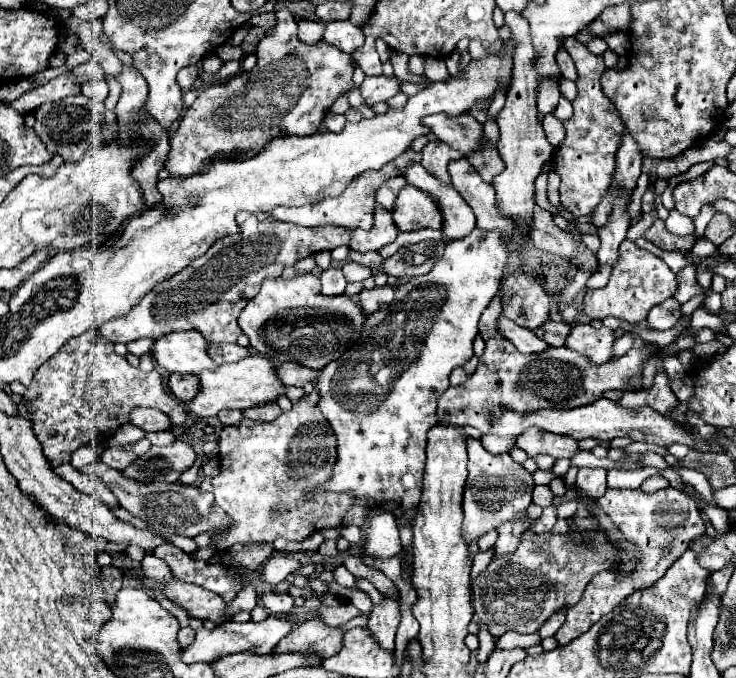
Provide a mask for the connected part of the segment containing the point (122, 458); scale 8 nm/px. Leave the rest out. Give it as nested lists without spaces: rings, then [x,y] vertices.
[[[115,447],[105,449],[103,455],[101,455],[101,461],[103,461],[105,465],[109,465],[109,467],[113,467],[113,469],[119,469],[119,471],[123,471],[125,467],[129,467],[135,459],[137,459],[135,453],[131,453],[131,451],[119,451],[119,449],[115,449]]]

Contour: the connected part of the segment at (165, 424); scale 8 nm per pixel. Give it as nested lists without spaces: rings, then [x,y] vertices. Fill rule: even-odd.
[[[149,407],[133,409],[129,423],[143,429],[143,431],[165,431],[165,429],[171,427],[171,421],[163,411],[149,409]]]

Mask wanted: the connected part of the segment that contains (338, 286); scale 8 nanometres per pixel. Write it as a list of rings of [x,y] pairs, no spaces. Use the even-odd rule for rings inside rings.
[[[331,267],[331,269],[323,271],[319,279],[321,279],[321,293],[323,295],[343,295],[347,281],[345,281],[341,269]]]

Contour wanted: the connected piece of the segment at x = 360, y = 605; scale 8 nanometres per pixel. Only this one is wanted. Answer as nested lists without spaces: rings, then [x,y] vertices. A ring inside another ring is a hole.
[[[336,582],[329,583],[327,585],[331,589],[332,593],[349,598],[349,601],[352,602],[352,604],[356,606],[359,611],[361,611],[362,616],[366,618],[369,617],[373,604],[366,593],[363,593],[363,591],[357,588],[343,587]]]

